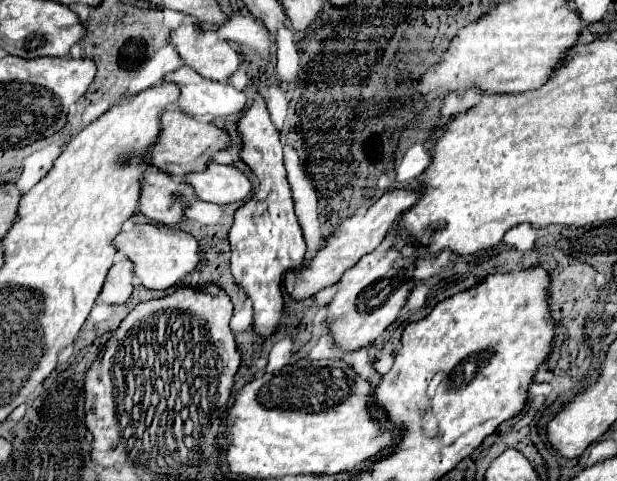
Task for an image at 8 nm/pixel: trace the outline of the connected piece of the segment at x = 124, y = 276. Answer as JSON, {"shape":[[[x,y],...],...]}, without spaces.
{"shape":[[[118,259],[106,275],[102,291],[98,295],[98,303],[122,305],[124,301],[128,301],[128,297],[132,295],[132,279],[132,263],[128,259]]]}

